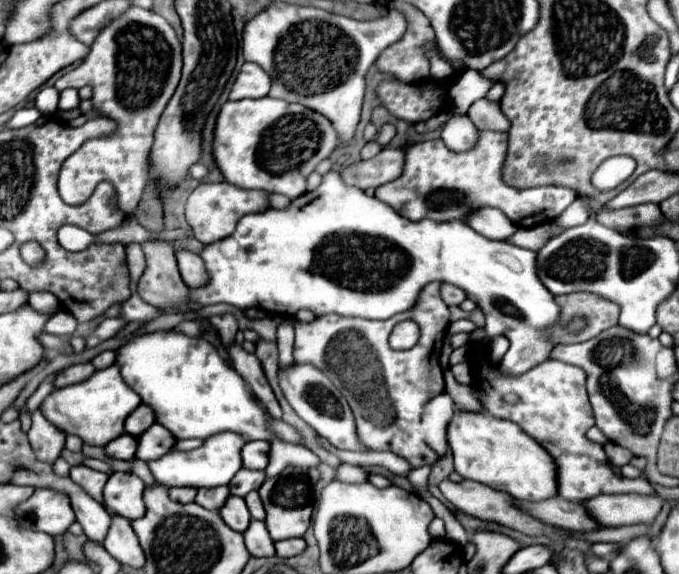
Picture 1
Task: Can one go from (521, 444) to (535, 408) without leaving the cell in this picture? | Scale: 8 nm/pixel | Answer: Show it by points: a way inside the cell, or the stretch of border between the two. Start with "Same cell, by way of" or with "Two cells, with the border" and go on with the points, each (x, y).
Two cells, with the border (485, 412), (498, 419), (513, 421), (517, 426), (521, 427), (521, 430), (525, 431), (525, 434), (533, 437), (552, 455), (557, 465), (558, 495)

